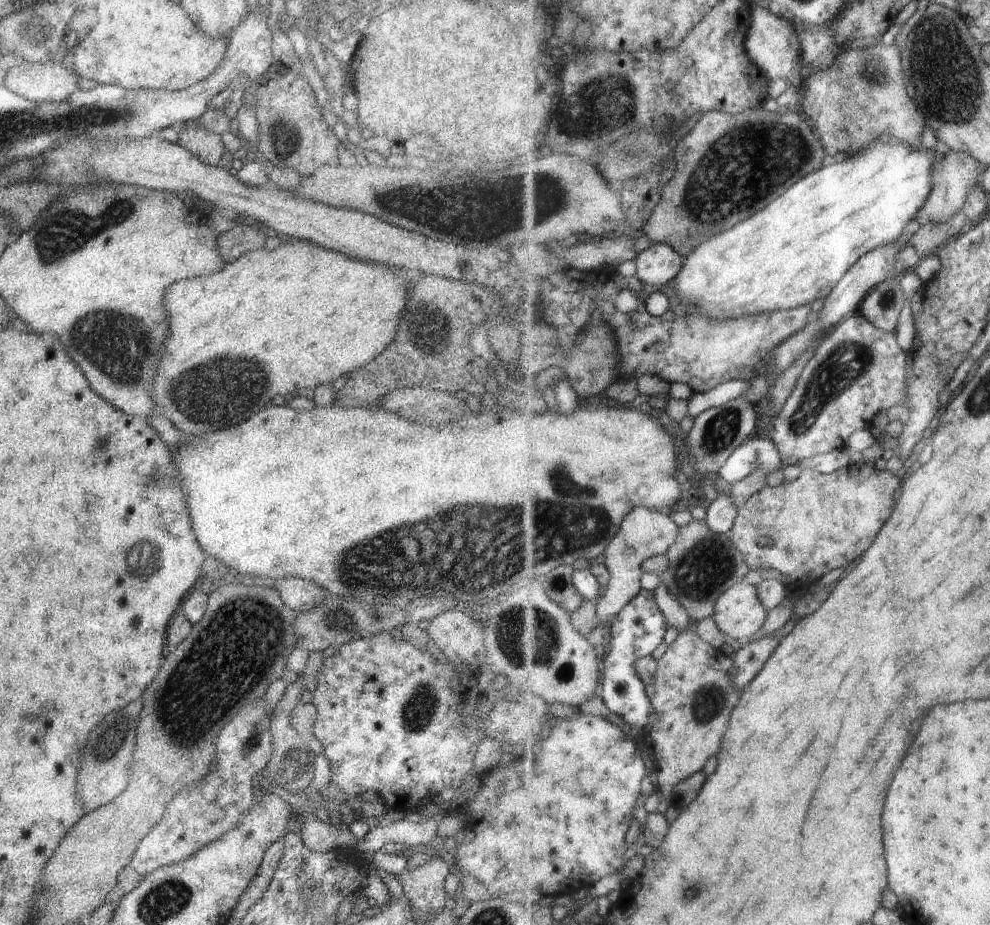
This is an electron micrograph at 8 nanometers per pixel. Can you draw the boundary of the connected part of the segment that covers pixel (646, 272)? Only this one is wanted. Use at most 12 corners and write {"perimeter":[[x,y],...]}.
{"perimeter":[[667,243],[639,254],[636,275],[648,285],[670,284],[685,259]]}

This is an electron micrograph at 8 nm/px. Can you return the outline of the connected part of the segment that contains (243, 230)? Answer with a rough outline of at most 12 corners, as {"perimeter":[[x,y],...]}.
{"perimeter":[[241,224],[218,235],[226,262],[264,248],[266,235]]}

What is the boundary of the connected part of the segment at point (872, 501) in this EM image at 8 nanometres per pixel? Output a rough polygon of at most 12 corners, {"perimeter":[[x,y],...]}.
{"perimeter":[[872,464],[804,469],[739,510],[752,570],[818,582],[894,514]]}

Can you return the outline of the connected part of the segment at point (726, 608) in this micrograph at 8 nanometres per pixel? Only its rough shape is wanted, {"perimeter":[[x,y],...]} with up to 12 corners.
{"perimeter":[[757,586],[722,594],[714,618],[726,635],[748,639],[766,626]]}

